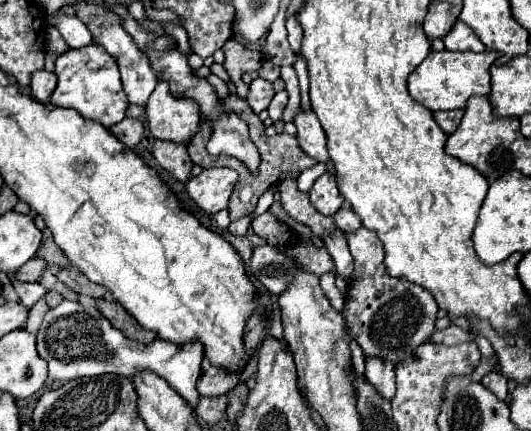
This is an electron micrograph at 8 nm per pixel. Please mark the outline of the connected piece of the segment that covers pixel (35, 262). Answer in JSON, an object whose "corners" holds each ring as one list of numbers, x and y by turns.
{"corners":[[32,258,28,260,28,264,24,264,24,268,20,268,20,272,16,272,16,278,20,282,38,282,46,266,48,264,42,258]]}

